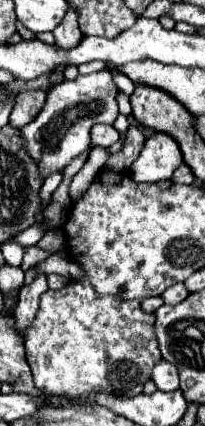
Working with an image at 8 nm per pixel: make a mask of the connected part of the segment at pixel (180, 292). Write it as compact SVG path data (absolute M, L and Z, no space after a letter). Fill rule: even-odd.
M174 283L172 287L168 287L162 293L162 299L166 305L178 305L180 301L184 301L188 297L188 289L184 287L184 283Z

